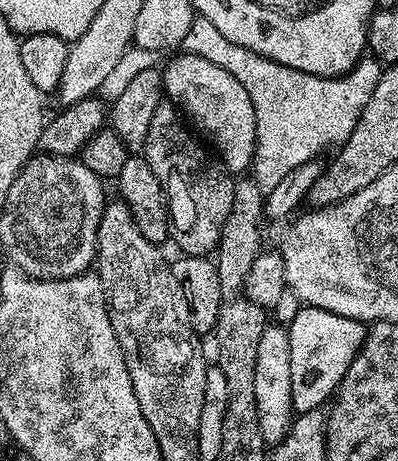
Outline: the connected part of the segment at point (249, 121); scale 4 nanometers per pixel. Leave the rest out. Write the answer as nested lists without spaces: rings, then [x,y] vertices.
[[[185,52],[176,56],[180,57],[174,58],[162,69],[162,89],[167,100],[177,106],[185,118],[188,116],[187,120],[193,126],[196,124],[208,136],[207,144],[214,153],[216,148],[215,156],[229,174],[247,174],[256,160],[256,120],[254,103],[250,103],[246,87],[242,87],[242,83],[238,83],[230,71],[222,71],[218,63],[210,63],[210,59]]]

